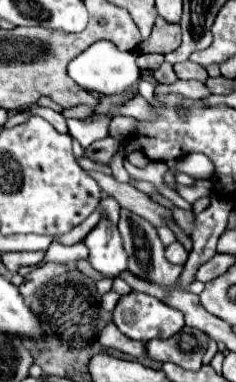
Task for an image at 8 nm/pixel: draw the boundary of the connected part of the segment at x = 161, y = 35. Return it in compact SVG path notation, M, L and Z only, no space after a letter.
M157 18L151 36L139 44L139 52L167 54L171 50L177 50L179 46L181 46L181 28L175 24L165 24L165 20Z

